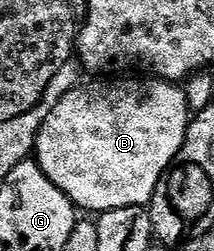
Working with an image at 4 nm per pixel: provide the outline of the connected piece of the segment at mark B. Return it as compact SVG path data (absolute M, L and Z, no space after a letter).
M110 77L105 81L83 82L73 87L48 113L34 143L33 154L40 169L71 199L75 208L86 213L101 213L121 207L146 207L157 183L170 162L180 153L192 112L190 100L181 86L162 79L146 77L137 83L134 77Z

